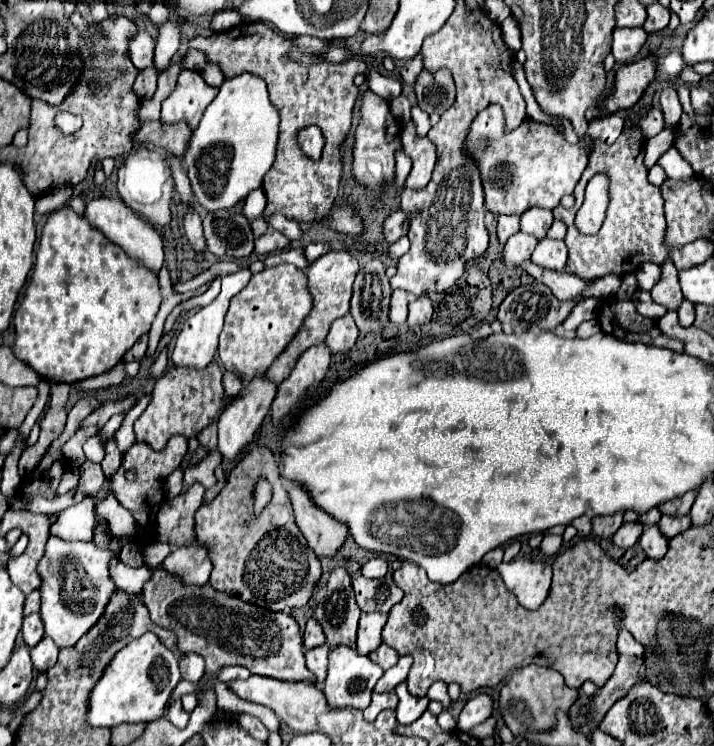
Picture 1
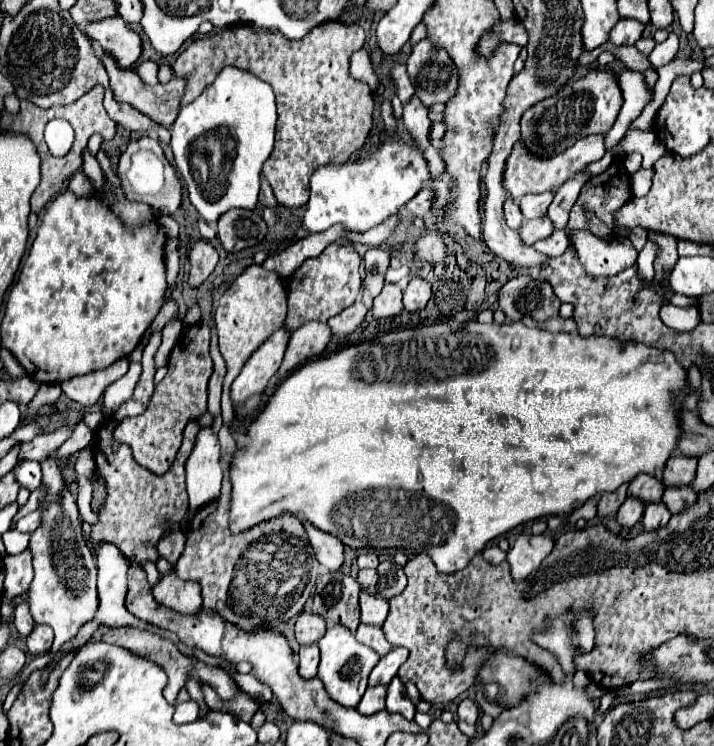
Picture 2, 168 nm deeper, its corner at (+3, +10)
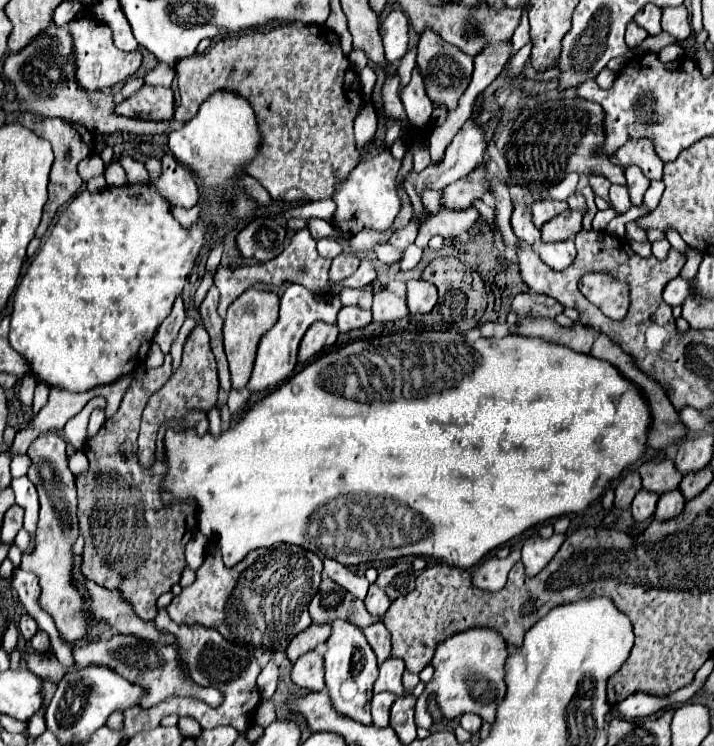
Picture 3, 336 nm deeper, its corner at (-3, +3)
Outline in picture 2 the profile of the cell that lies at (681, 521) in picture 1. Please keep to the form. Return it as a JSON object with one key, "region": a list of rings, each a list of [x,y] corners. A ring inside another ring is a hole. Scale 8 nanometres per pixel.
{"region":[[[686,486],[686,488],[668,488],[668,490],[664,490],[662,502],[664,502],[664,506],[672,514],[680,514],[682,510],[686,510],[688,506],[692,506],[696,502],[696,494],[694,494],[692,486]]]}

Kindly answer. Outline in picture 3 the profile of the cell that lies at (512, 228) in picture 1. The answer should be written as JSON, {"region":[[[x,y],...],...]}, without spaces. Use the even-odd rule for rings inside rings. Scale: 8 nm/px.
{"region":[[[514,205],[514,211],[512,211],[512,229],[514,229],[514,233],[516,233],[516,237],[520,241],[526,241],[530,245],[540,241],[540,231],[534,227],[534,223],[532,223],[532,211],[526,205]]]}

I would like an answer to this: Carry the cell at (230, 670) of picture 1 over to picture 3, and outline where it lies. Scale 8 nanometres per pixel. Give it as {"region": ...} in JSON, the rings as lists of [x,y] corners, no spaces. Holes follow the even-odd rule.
{"region":[[[270,661],[262,673],[258,675],[258,689],[260,689],[260,695],[264,699],[270,699],[276,691],[276,685],[278,685],[278,665],[274,661]]]}

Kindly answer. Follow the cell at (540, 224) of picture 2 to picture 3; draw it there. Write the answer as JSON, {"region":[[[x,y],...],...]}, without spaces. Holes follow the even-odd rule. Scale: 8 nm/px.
{"region":[[[564,211],[558,217],[554,217],[552,221],[548,221],[540,231],[542,231],[542,241],[566,241],[566,239],[574,239],[576,233],[582,231],[582,219],[584,219],[584,211]]]}

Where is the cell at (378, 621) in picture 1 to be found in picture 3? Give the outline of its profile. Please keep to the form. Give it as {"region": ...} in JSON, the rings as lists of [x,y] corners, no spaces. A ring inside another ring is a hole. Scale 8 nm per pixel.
{"region":[[[370,585],[370,591],[368,591],[368,597],[364,599],[364,603],[366,603],[366,607],[368,607],[368,611],[372,613],[372,615],[384,615],[386,611],[388,611],[388,607],[390,607],[390,599],[388,599],[388,595],[378,587],[378,585]]]}

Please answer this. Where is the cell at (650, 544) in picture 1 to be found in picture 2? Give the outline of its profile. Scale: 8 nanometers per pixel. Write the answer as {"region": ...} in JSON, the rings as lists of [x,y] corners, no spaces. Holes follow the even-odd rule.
{"region":[[[662,502],[658,504],[648,504],[646,510],[644,510],[644,516],[642,516],[642,524],[644,524],[644,530],[656,530],[656,528],[662,528],[668,524],[670,520],[670,512],[666,510],[666,506]]]}

